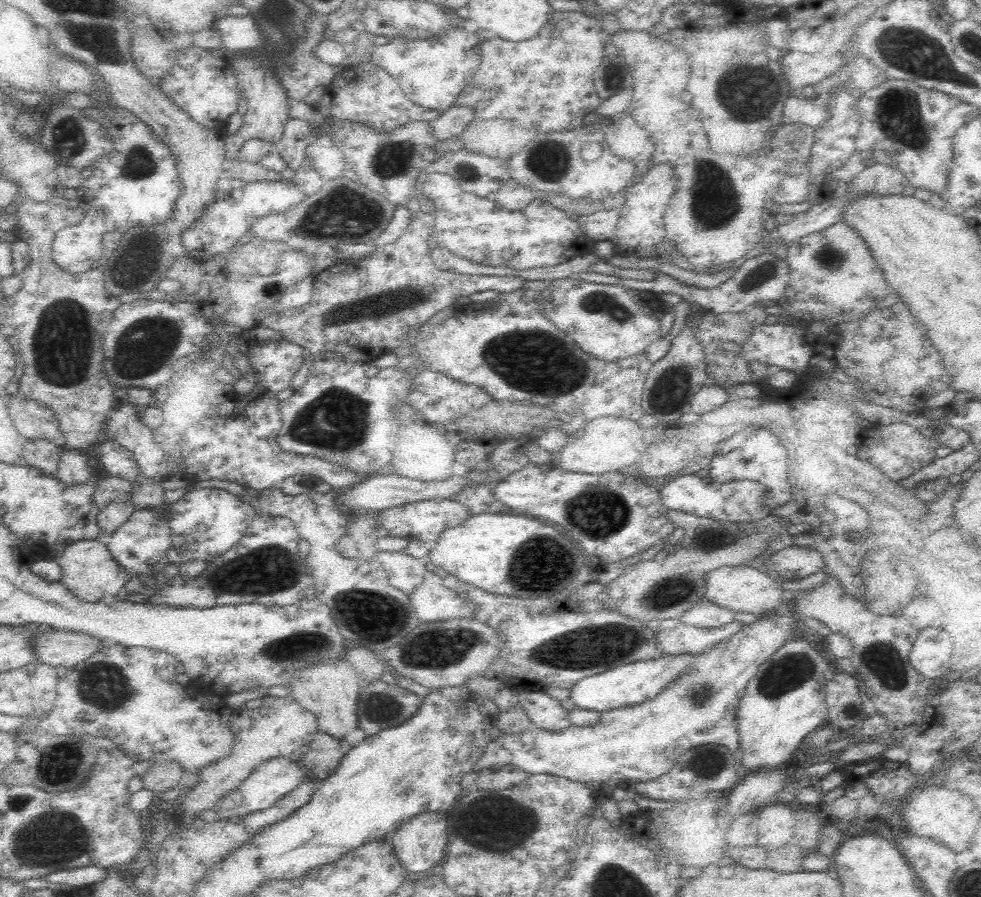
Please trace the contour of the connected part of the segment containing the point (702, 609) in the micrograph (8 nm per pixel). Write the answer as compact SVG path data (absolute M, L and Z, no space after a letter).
M704 598L681 616L682 622L701 629L723 627L738 616L730 610L720 607Z

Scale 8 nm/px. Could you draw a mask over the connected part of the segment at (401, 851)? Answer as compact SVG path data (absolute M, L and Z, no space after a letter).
M440 813L420 814L394 831L389 840L406 873L427 875L439 869L445 859L449 836L446 816Z

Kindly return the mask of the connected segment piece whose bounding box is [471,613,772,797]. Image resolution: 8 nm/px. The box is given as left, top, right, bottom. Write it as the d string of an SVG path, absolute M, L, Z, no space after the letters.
M772 615L745 619L742 630L733 634L727 641L719 642L696 657L696 666L680 677L674 686L670 685L664 694L656 696L650 702L640 706L626 706L600 713L598 722L592 726L574 726L552 732L532 726L524 732L504 732L491 740L485 751L476 760L471 770L479 773L483 770L514 766L527 775L550 774L588 785L598 796L609 796L614 788L630 790L638 783L654 781L655 778L670 772L681 754L701 745L722 745L740 757L739 732L736 715L738 704L744 696L747 684L768 658L768 645L764 642L764 630L772 626Z

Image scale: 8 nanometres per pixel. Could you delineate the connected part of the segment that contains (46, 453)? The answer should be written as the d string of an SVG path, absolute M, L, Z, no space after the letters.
M45 440L26 441L21 463L56 478L60 458L62 458L61 452L62 448L53 442Z

